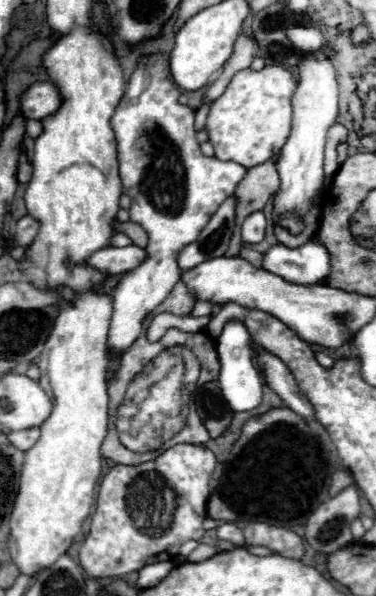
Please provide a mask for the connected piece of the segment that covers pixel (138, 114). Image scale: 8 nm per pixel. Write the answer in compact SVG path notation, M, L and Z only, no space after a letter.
M150 56L132 74L130 84L112 116L112 128L118 142L120 178L124 192L132 198L130 220L148 232L148 260L134 272L122 276L114 288L114 314L108 334L108 346L114 352L126 352L142 330L144 318L172 292L182 270L176 264L178 252L198 240L210 216L224 198L246 176L248 168L236 162L222 162L202 154L194 130L194 110L178 104L180 90L168 82L164 60Z

